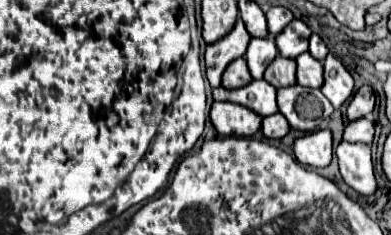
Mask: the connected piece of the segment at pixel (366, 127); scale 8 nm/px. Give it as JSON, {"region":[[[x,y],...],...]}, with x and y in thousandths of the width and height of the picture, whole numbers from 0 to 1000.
{"region":[[[918,502],[908,519],[893,519],[893,536],[882,545],[882,570],[877,570],[877,596],[949,613],[954,604],[954,570],[959,570],[954,511],[949,502]]]}

